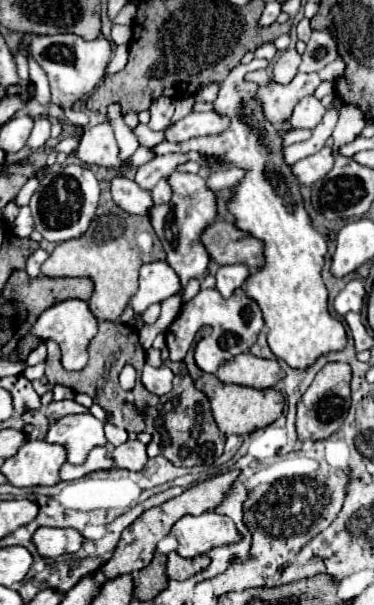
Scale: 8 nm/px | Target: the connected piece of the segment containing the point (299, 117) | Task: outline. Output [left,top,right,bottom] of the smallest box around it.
[291,97,325,129]

